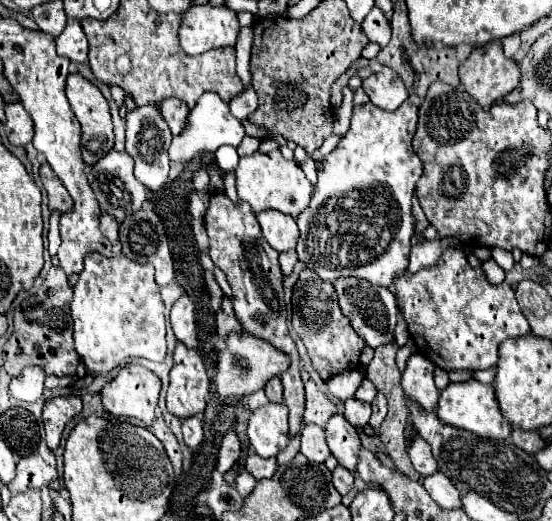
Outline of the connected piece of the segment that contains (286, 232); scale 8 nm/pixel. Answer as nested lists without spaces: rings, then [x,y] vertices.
[[[264,210],[256,214],[258,224],[262,228],[264,240],[278,252],[288,252],[296,248],[296,240],[300,236],[296,220],[288,214],[276,210]]]

